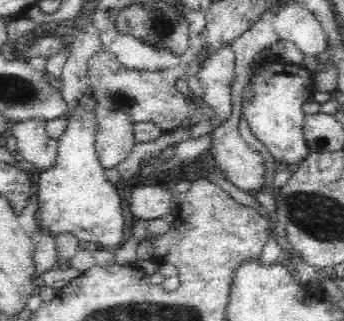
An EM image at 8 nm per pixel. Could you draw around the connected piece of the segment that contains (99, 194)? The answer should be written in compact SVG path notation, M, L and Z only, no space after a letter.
M90 92L80 98L75 112L66 119L65 130L58 138L58 156L56 163L50 169L40 173L37 200L40 230L47 230L51 236L68 232L79 240L102 244L103 246L117 246L123 240L123 224L125 219L121 214L121 198L117 193L119 185L114 185L105 179L104 168L99 163L95 151L95 132L99 117L96 115L97 105Z

